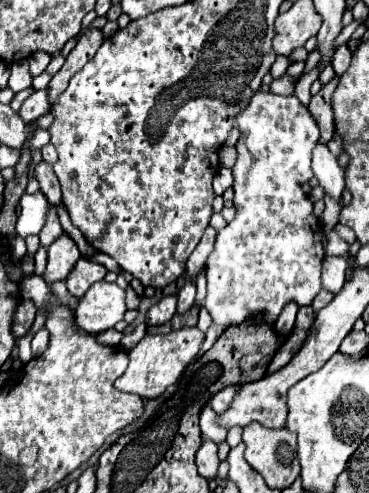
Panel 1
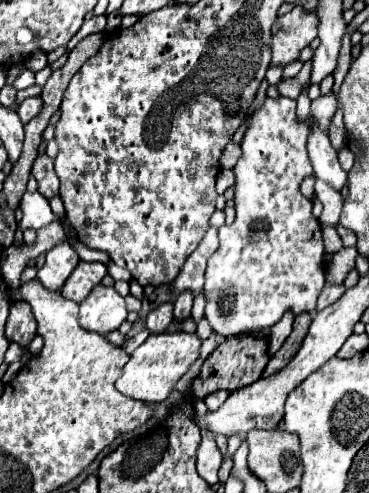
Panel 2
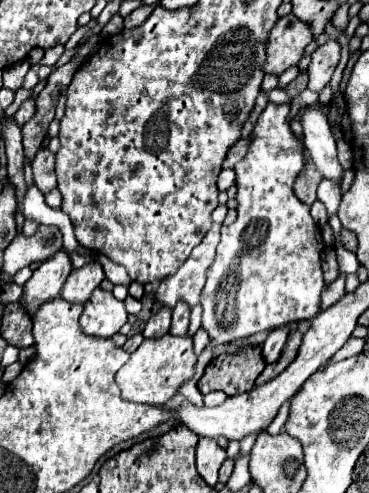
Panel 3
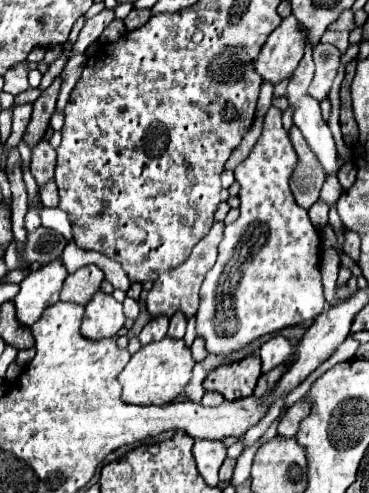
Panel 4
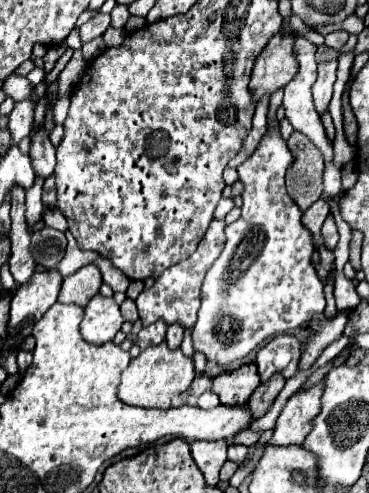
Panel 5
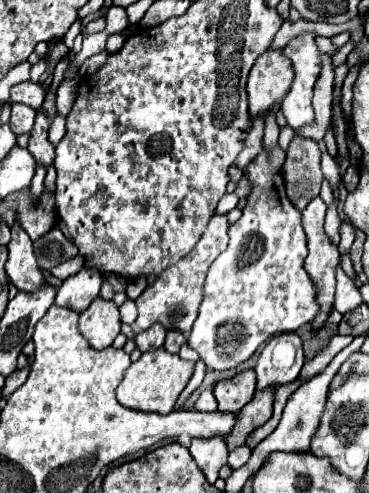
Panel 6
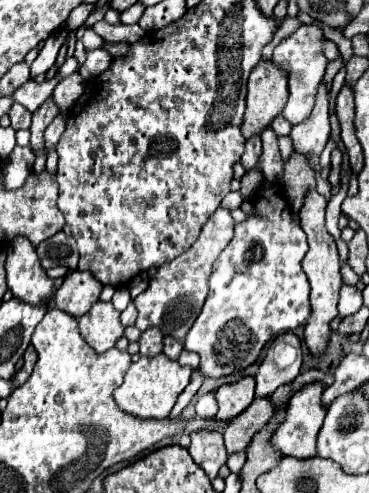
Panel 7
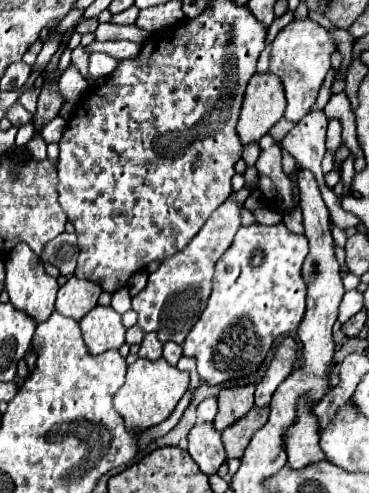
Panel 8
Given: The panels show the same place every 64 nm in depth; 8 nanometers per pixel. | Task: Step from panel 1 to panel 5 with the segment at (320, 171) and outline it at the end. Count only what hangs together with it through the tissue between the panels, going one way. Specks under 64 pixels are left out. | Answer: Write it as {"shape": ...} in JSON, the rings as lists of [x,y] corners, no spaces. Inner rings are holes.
{"shape":[[[298,36],[298,38],[296,38],[296,44],[294,44],[294,50],[296,50],[296,54],[298,54],[296,58],[298,58],[300,68],[298,68],[298,74],[296,74],[296,76],[286,84],[286,88],[284,88],[286,118],[290,120],[290,124],[294,126],[294,130],[298,130],[298,132],[302,132],[304,136],[310,138],[310,142],[322,152],[324,162],[330,164],[332,158],[334,158],[334,148],[332,148],[332,142],[330,142],[328,136],[326,136],[326,130],[324,130],[322,120],[320,120],[320,114],[318,114],[316,108],[314,108],[314,100],[312,100],[312,92],[310,92],[312,84],[316,82],[316,60],[314,60],[316,46],[314,46],[312,42],[308,42],[306,38],[300,38],[300,36]]]}

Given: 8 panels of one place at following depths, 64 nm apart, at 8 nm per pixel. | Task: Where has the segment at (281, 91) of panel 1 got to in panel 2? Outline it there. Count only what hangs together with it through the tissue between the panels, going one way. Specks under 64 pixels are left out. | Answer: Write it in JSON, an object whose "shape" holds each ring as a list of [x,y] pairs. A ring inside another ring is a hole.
{"shape":[[[310,60],[304,62],[301,72],[299,72],[294,78],[282,79],[277,84],[279,94],[296,100],[302,89],[308,84],[311,70],[312,62],[310,62]]]}

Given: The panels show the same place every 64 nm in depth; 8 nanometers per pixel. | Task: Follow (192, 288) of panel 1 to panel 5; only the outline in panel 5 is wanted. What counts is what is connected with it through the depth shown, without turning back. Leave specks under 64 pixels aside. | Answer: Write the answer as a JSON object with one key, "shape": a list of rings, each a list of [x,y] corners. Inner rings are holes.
{"shape":[[[170,324],[168,332],[166,332],[166,342],[170,348],[178,348],[184,336],[184,328],[180,328],[180,324]]]}

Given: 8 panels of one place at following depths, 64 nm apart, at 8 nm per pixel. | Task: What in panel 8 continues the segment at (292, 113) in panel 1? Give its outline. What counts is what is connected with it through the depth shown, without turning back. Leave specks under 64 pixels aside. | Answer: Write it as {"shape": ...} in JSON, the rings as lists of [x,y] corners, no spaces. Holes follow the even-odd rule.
{"shape":[[[284,222],[274,226],[264,224],[242,226],[236,232],[232,246],[222,254],[222,258],[216,264],[208,304],[200,320],[194,324],[194,328],[188,332],[184,340],[184,354],[196,358],[198,374],[204,382],[220,384],[232,378],[248,376],[266,358],[272,346],[272,338],[290,334],[300,326],[306,312],[306,284],[300,272],[306,254],[308,254],[306,236],[290,232],[284,226]]]}

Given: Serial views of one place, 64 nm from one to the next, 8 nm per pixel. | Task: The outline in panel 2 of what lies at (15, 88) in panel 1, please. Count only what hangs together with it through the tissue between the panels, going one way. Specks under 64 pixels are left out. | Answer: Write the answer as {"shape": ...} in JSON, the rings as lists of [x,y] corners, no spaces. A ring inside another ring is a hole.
{"shape":[[[24,68],[24,70],[20,70],[20,74],[16,76],[16,80],[14,80],[14,88],[16,90],[22,90],[22,88],[28,88],[28,86],[32,86],[34,84],[34,72],[32,70],[28,70],[28,68]]]}

